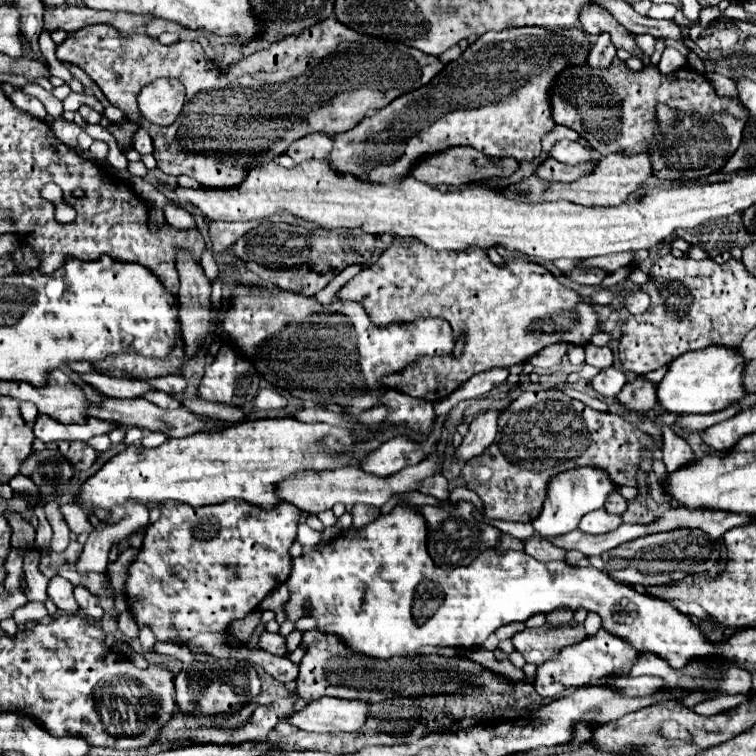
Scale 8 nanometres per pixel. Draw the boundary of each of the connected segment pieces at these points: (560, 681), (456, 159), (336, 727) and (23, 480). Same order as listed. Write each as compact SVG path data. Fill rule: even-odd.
M599 629L597 635L587 637L585 641L569 647L561 647L557 661L549 659L541 667L537 667L537 675L533 679L533 687L539 695L551 697L551 695L563 695L569 689L589 687L595 685L603 677L621 677L629 675L633 663L639 659L639 653L623 639L607 633L605 629Z
M451 147L443 153L437 153L419 161L413 167L413 177L423 183L433 183L433 185L463 185L463 183L475 183L475 181L485 181L493 177L511 177L517 169L519 169L517 159L511 159L511 157L493 159L493 157L481 155L473 147Z
M323 697L309 703L303 711L289 717L293 725L303 731L315 733L339 733L339 731L357 731L367 719L369 703L365 701L347 701Z
M15 475L15 477L9 481L9 485L11 485L19 495L33 497L33 499L39 501L39 487L37 487L31 479L27 479L27 477L23 477L23 475Z

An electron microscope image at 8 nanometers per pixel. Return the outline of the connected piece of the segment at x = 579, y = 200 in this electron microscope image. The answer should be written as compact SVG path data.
M639 153L639 155L607 155L597 163L597 167L595 167L595 171L591 175L585 175L575 183L569 183L569 185L565 185L565 183L547 183L547 181L543 181L539 177L527 177L527 179L523 179L523 193L517 193L517 195L523 195L523 201L557 201L557 199L565 199L565 201L571 201L571 203L577 203L577 205L583 205L583 207L615 207L615 205L623 203L629 197L629 193L639 189L649 177L651 177L651 161L649 161L647 153Z

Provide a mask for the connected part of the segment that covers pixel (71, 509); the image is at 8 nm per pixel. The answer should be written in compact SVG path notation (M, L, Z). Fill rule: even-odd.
M67 503L67 505L63 505L61 511L63 511L63 517L65 517L69 529L75 531L77 535L79 535L79 533L91 533L91 531L93 531L93 527L91 527L85 511L83 511L79 505Z

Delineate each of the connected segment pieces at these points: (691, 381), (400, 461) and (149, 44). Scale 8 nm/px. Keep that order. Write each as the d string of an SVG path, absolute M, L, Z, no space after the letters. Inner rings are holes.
M707 347L701 351L687 351L671 361L665 377L657 383L657 399L663 411L685 415L685 413L715 413L745 395L743 391L743 357L733 347Z
M395 437L375 449L365 461L361 461L361 469L379 477L389 477L409 465L417 465L423 459L425 455L417 443L405 437Z
M325 19L273 43L265 51L243 57L231 65L229 73L219 73L217 65L205 59L203 47L195 41L179 41L167 47L145 33L119 33L105 25L83 27L67 37L63 45L57 47L57 59L81 67L97 83L109 103L121 109L129 119L139 117L137 93L147 83L159 77L179 79L187 89L187 101L173 125L149 125L149 135L155 145L153 157L163 173L173 177L195 177L203 187L237 187L237 183L245 179L245 171L249 171L249 167L257 167L257 163L267 163L283 155L293 141L309 133L335 137L337 133L349 131L369 111L377 111L389 105L395 97L427 85L445 67L445 63L435 55L425 55L403 43L385 43L383 39L361 35L335 19Z

